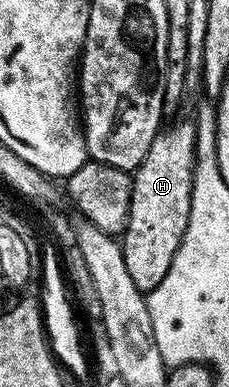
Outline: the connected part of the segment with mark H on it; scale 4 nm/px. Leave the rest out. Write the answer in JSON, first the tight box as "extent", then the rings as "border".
{"extent":[120,119,196,294],"border":[[[192,119],[181,120],[178,124],[171,125],[170,128],[169,125],[162,127],[161,131],[157,133],[155,142],[151,142],[151,150],[147,150],[147,158],[143,158],[143,162],[132,173],[131,210],[120,246],[131,279],[135,282],[135,286],[139,286],[139,290],[146,294],[155,286],[159,286],[159,282],[163,282],[163,278],[167,278],[167,270],[171,270],[171,262],[175,258],[183,234],[187,230],[187,222],[191,214],[196,129],[196,123]]]}

